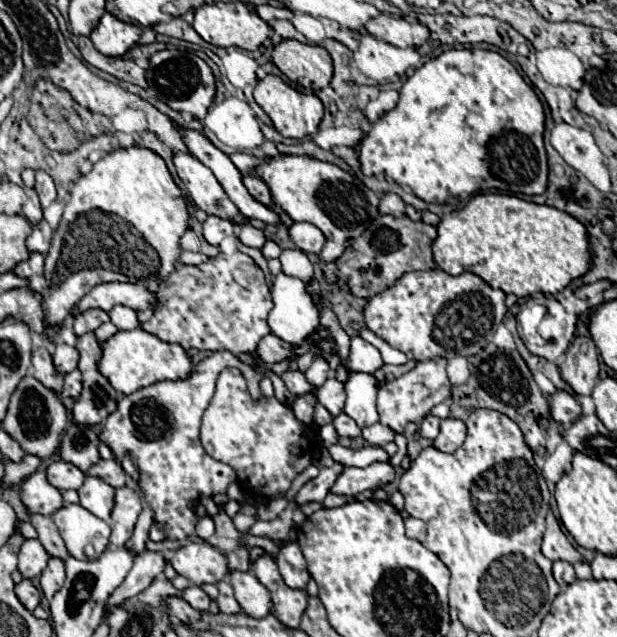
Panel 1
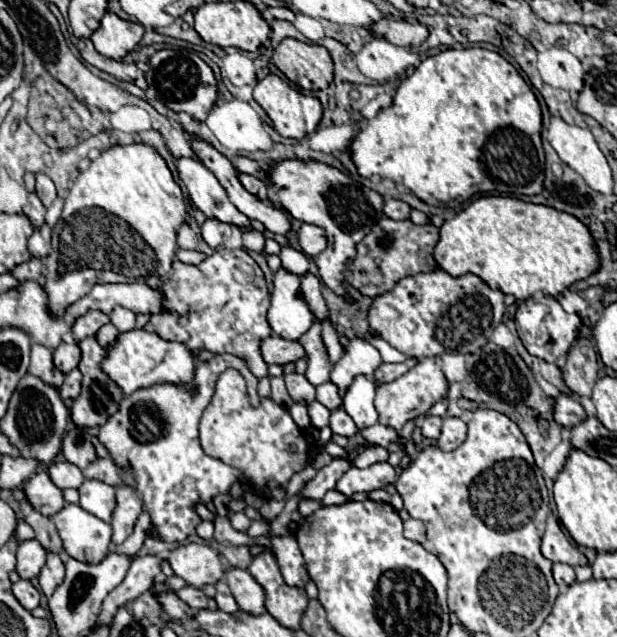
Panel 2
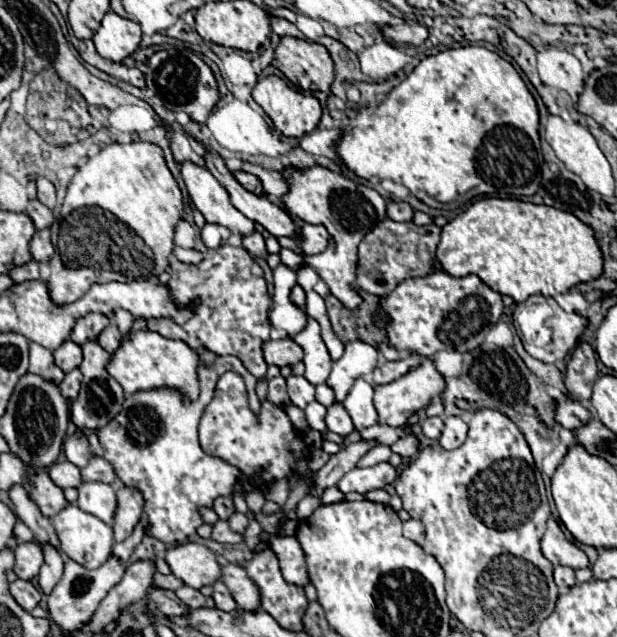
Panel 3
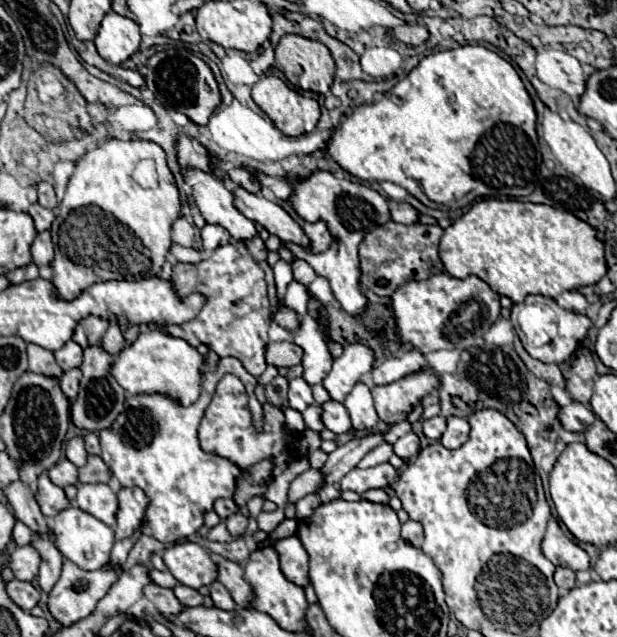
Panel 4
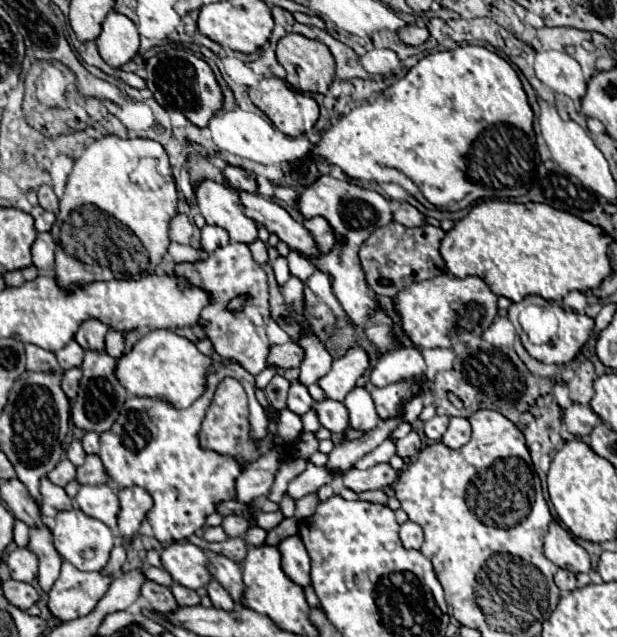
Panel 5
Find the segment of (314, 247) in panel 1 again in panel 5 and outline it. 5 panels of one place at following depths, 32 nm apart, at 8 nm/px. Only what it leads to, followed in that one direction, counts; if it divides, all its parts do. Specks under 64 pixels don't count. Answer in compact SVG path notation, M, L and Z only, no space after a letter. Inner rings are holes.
M314 218L314 220L306 220L304 228L308 228L308 232L312 232L312 238L316 240L316 246L320 248L320 252L328 252L332 250L336 236L332 232L332 228L328 226L328 222L324 218Z

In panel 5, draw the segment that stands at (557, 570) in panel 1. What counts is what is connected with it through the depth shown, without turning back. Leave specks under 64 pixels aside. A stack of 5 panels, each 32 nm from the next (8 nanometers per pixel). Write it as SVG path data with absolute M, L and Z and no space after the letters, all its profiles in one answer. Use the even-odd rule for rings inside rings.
M558 568L556 576L554 576L554 582L560 590L574 590L576 588L576 574L570 572L570 570L564 570L564 568Z

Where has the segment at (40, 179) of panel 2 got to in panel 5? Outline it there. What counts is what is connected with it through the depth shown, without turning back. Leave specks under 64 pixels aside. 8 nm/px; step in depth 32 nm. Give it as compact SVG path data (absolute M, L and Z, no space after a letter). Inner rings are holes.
M42 184L42 186L38 188L38 202L40 202L40 206L42 206L44 210L50 210L50 212L54 212L54 214L58 212L58 198L56 198L52 186Z

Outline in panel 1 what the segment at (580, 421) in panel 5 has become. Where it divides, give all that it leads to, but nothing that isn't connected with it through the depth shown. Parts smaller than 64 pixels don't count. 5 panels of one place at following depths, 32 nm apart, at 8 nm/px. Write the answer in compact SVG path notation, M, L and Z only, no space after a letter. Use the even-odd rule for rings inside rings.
M556 390L554 394L550 394L548 404L550 404L552 418L560 424L572 424L582 414L580 404L576 402L576 398L570 396L564 390Z

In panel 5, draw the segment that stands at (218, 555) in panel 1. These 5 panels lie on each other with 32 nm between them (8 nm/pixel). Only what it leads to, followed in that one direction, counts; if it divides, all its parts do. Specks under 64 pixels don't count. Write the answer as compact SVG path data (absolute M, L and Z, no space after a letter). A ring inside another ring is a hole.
M174 542L162 550L162 566L176 584L198 590L214 578L208 568L208 554L192 542Z

